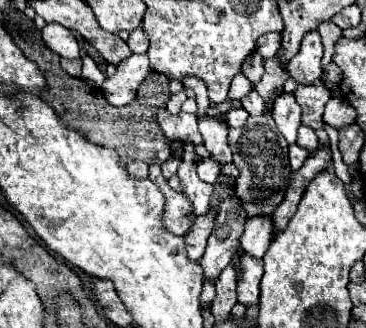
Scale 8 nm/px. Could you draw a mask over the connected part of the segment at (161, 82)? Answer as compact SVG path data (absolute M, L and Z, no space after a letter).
M16 38L16 44L42 70L42 74L48 82L48 92L46 92L44 100L56 110L58 118L66 126L74 128L76 132L80 132L80 136L88 138L94 144L112 148L124 166L130 162L146 162L146 164L162 166L172 156L170 140L166 140L166 136L162 136L162 132L158 132L158 124L154 124L154 120L150 120L150 116L154 116L154 108L158 108L158 104L166 104L166 100L170 98L166 76L158 76L156 72L150 72L146 76L146 80L140 84L138 96L128 106L114 108L106 102L102 90L88 86L82 78L72 78L70 74L66 74L58 64L56 52L50 52L48 48L46 48L46 52L42 52L42 48L30 48L30 46L26 46L26 42L22 42L18 38Z

